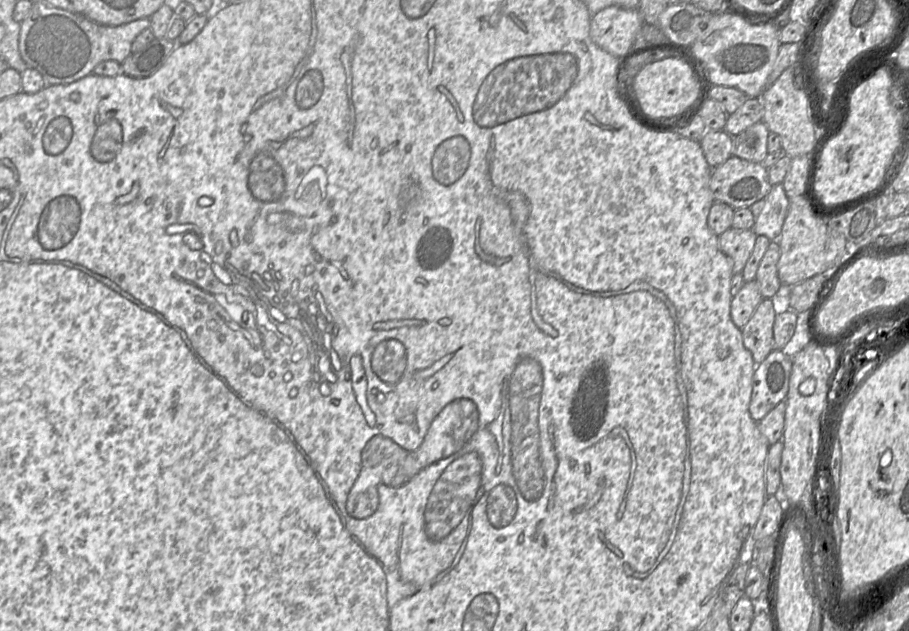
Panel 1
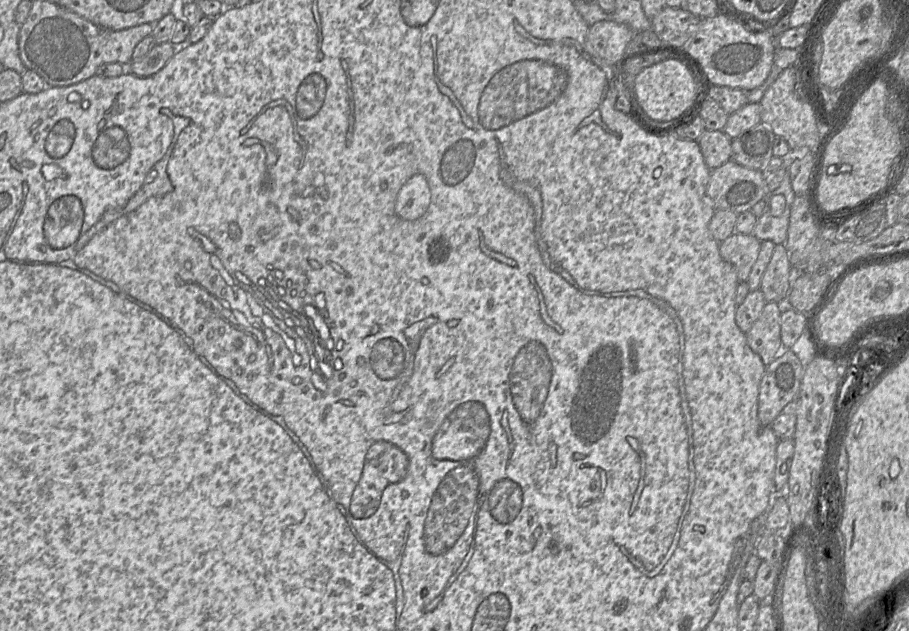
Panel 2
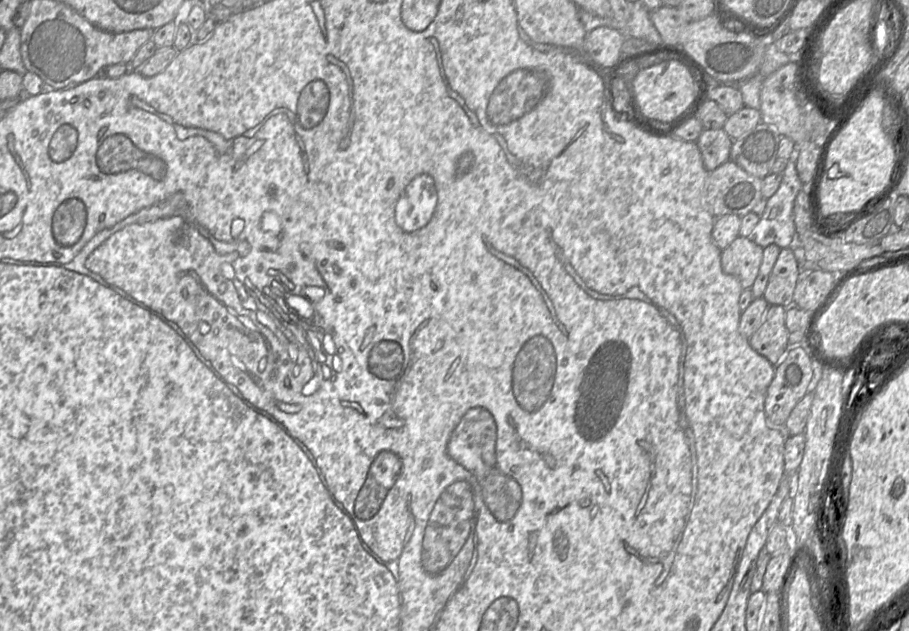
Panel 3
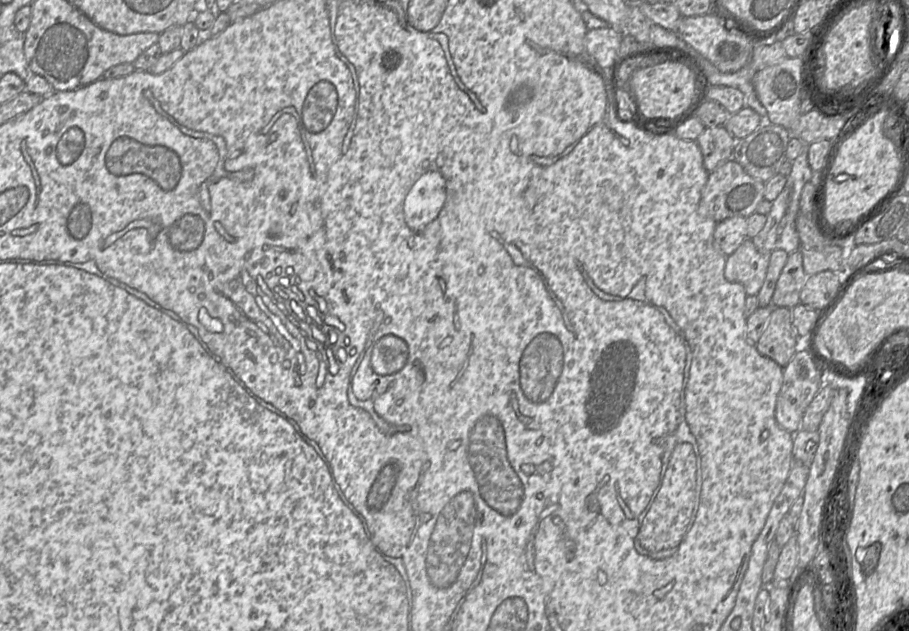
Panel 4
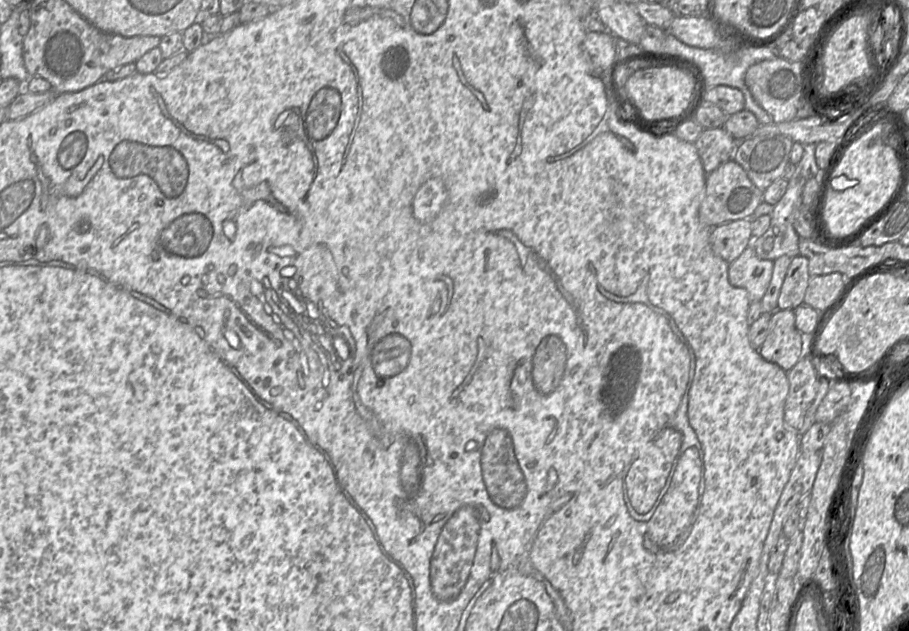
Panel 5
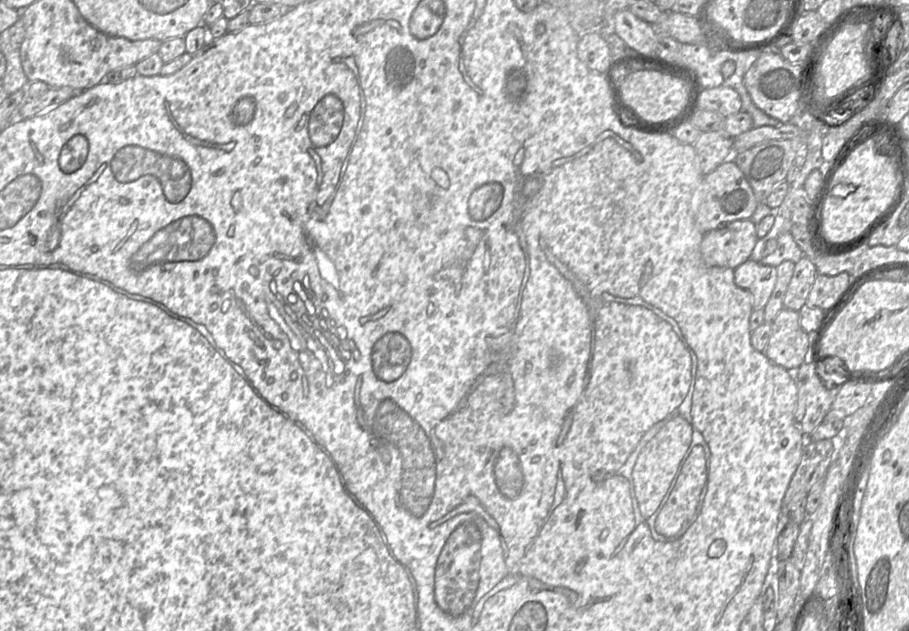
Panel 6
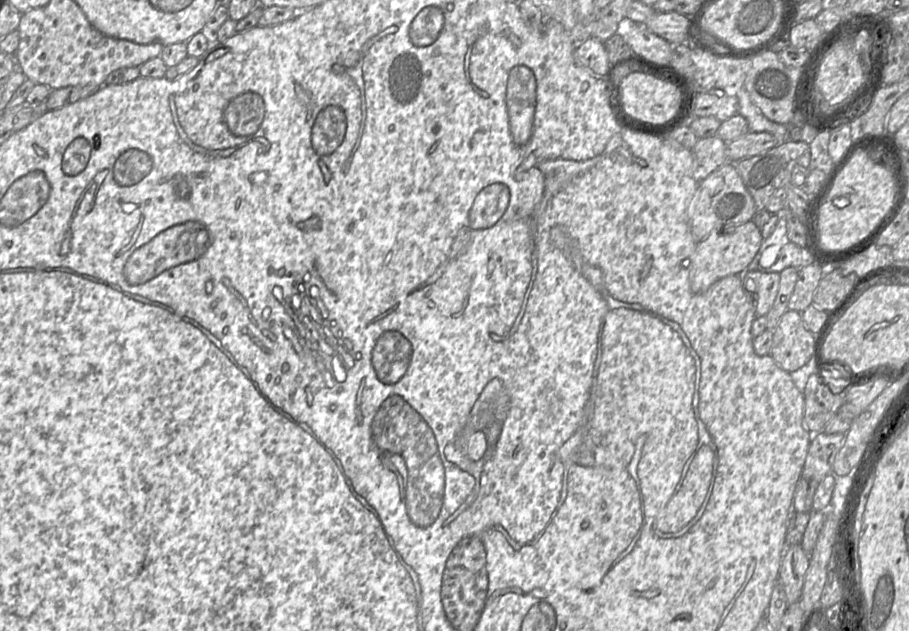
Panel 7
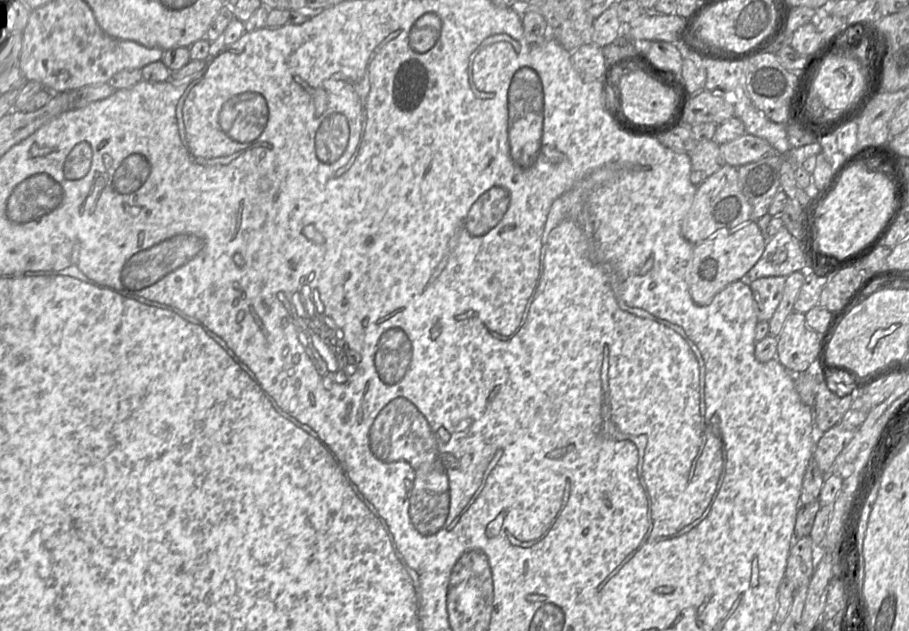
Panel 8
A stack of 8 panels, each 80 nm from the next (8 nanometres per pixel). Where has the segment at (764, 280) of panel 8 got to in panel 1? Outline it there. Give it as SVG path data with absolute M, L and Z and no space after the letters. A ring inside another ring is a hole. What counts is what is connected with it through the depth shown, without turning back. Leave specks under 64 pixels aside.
M732 227L718 236L720 250L733 259L733 274L742 272L753 251L756 237L752 229Z

